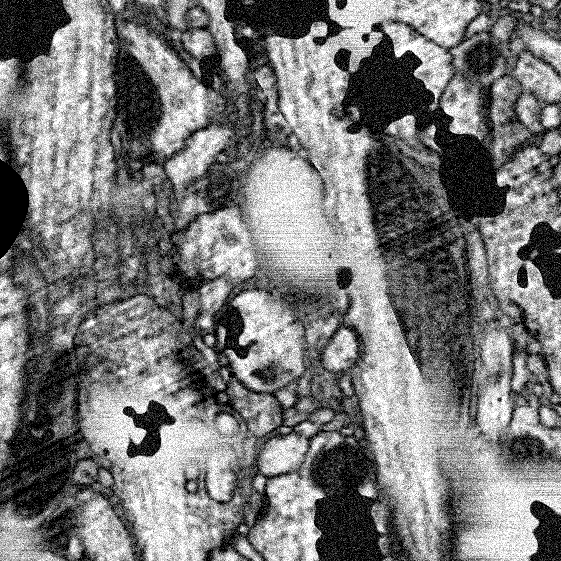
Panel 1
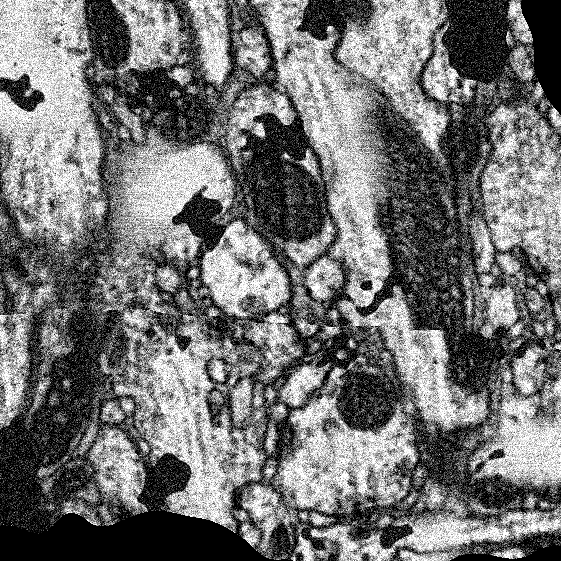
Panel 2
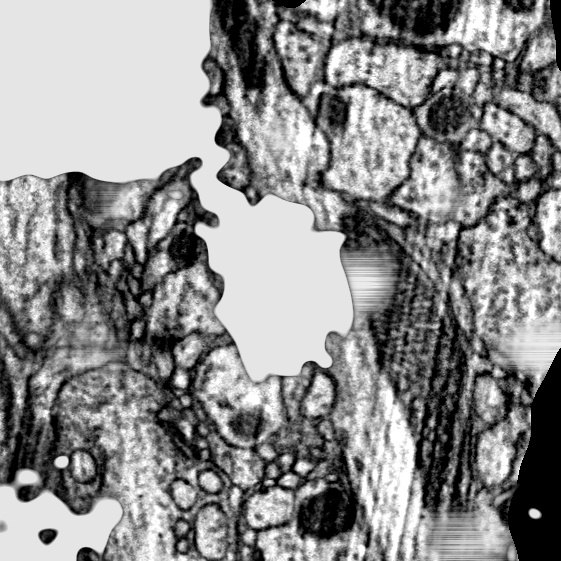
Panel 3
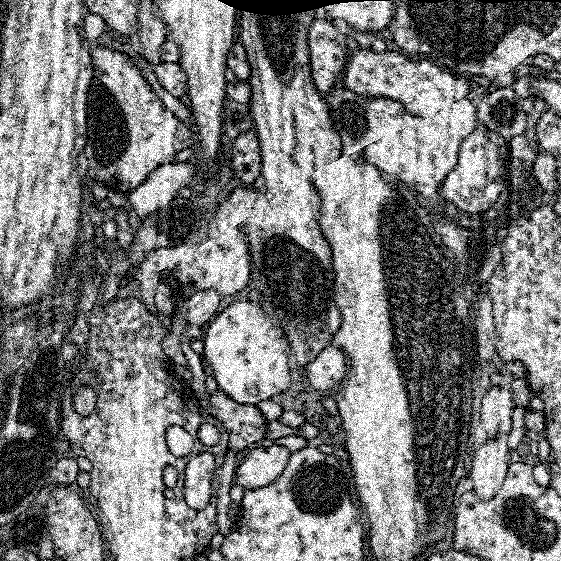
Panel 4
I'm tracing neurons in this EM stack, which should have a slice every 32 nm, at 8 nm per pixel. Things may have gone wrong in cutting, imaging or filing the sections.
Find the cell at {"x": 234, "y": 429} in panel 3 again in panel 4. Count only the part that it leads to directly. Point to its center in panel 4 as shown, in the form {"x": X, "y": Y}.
{"x": 251, "y": 360}

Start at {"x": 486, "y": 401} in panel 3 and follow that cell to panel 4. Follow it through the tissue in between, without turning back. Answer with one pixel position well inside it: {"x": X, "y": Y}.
{"x": 496, "y": 409}

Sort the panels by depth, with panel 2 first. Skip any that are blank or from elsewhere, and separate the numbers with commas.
2, 4, 1, 3

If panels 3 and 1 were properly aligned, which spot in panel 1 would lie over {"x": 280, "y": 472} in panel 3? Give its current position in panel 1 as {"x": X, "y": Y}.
{"x": 296, "y": 421}

